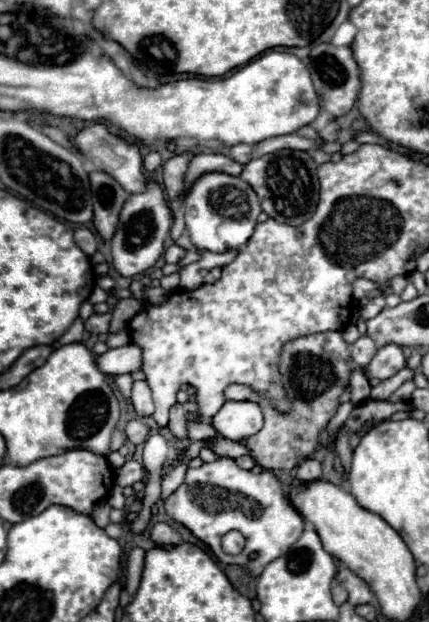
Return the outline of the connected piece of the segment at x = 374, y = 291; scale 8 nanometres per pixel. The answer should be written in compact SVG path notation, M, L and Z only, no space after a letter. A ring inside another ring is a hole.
M357 278L353 282L353 296L357 300L361 300L365 296L373 298L373 296L379 296L379 294L383 294L383 286L379 286L379 284L375 284L375 282L367 280L367 278Z

